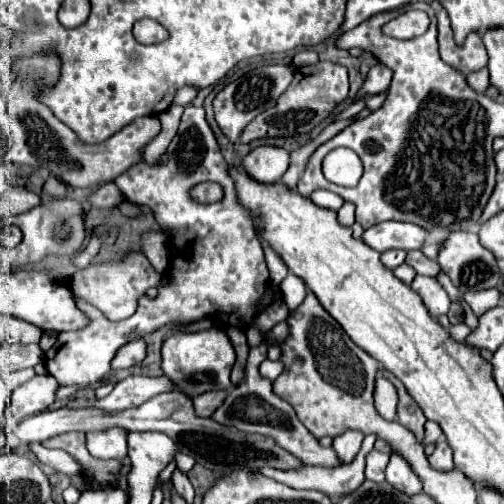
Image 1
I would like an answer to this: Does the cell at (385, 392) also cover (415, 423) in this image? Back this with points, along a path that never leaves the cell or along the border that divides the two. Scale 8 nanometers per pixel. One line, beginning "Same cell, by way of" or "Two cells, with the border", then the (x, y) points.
Two cells, with the border (378, 375), (384, 376), (396, 388), (398, 394), (398, 404), (396, 407), (396, 421)

